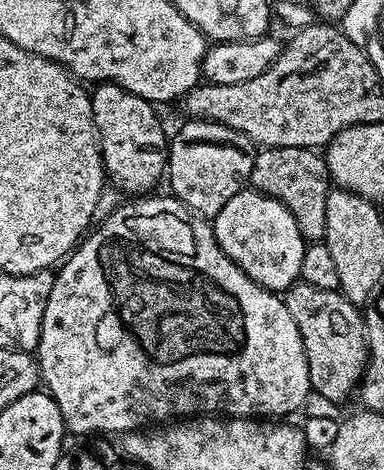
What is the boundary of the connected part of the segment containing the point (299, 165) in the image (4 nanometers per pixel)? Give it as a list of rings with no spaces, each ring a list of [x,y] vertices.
[[[263,148],[254,153],[250,187],[255,191],[277,198],[297,222],[304,241],[319,242],[325,234],[325,202],[328,192],[332,191],[333,181],[327,173],[326,159],[316,149]]]

